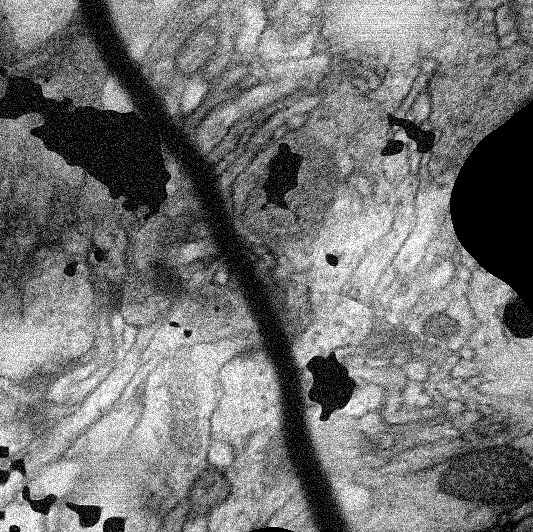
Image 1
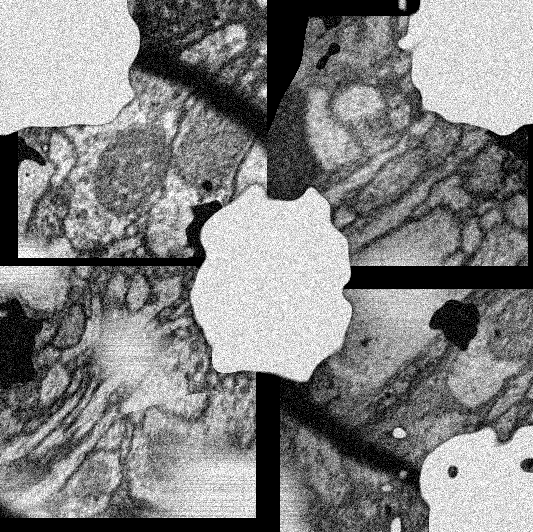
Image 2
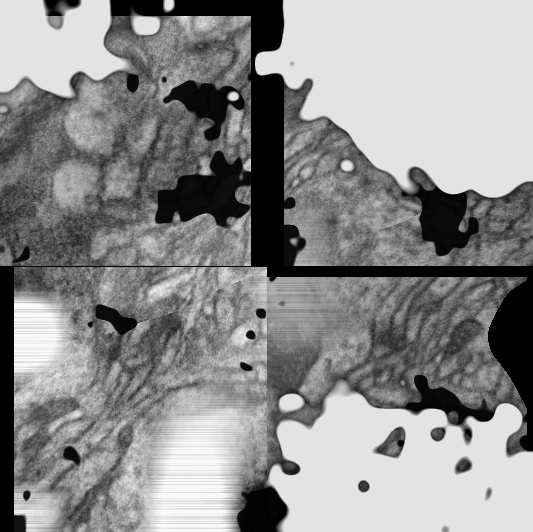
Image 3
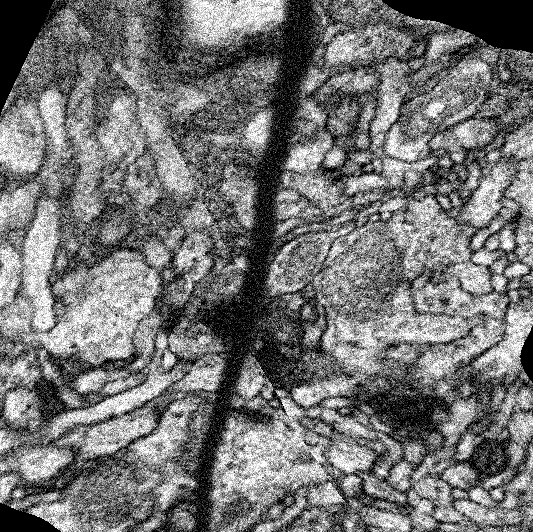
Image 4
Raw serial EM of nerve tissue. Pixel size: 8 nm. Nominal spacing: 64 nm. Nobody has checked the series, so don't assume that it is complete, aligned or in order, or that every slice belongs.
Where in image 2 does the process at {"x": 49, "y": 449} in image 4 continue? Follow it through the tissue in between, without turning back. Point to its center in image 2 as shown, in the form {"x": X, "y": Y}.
{"x": 449, "y": 195}

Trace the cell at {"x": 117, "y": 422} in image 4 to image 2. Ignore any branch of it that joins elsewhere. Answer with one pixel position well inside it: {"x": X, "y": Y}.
{"x": 485, "y": 174}

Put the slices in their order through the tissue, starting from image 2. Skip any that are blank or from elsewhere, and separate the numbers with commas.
2, 3, 1, 4

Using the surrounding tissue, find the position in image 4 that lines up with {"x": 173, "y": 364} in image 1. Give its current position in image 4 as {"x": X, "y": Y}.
{"x": 204, "y": 403}

